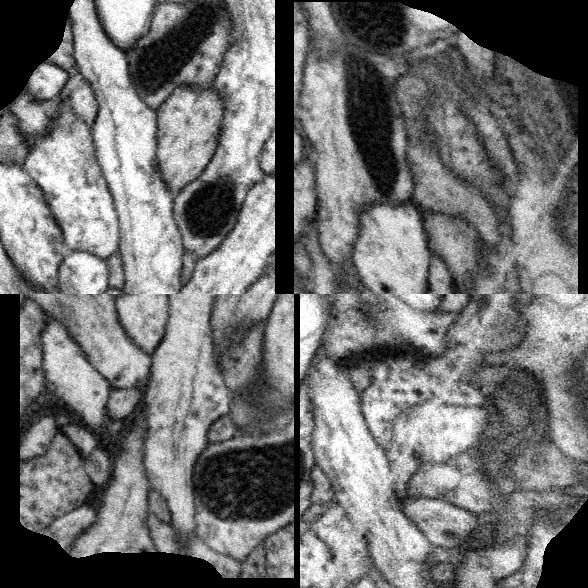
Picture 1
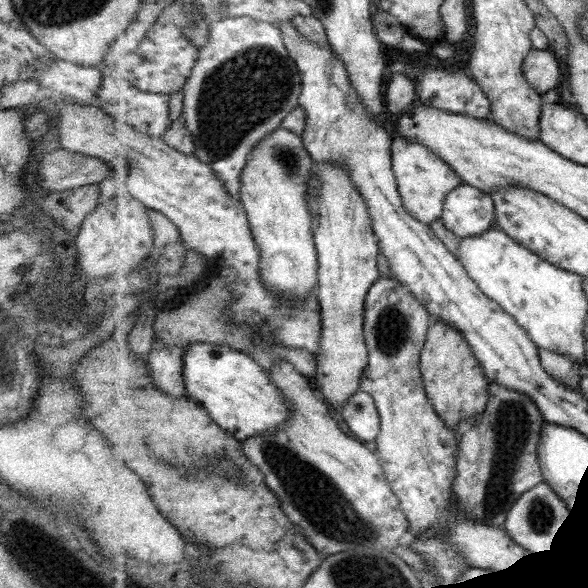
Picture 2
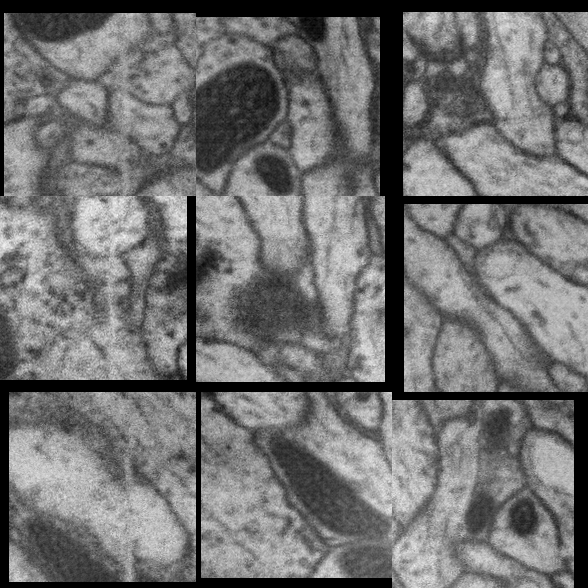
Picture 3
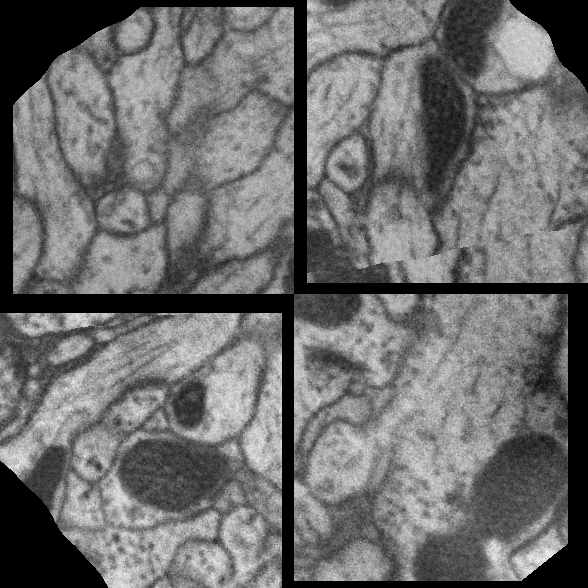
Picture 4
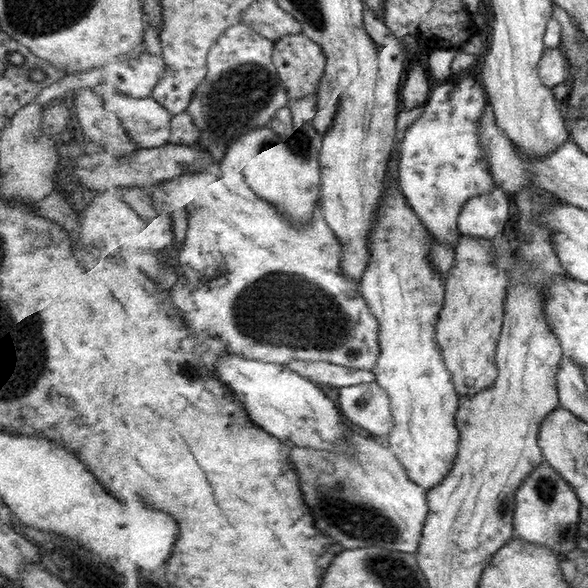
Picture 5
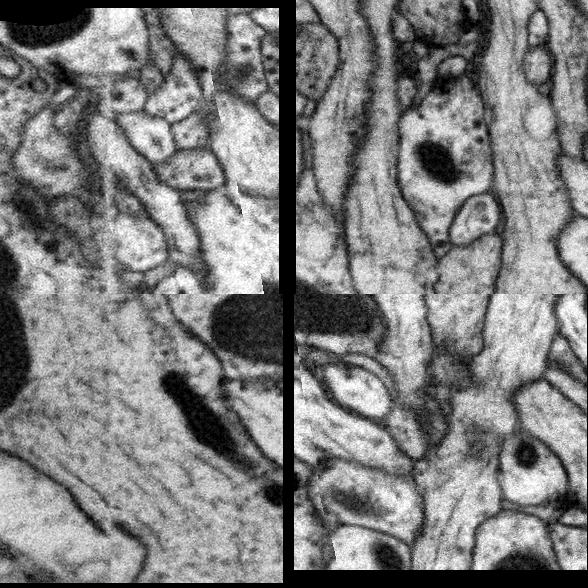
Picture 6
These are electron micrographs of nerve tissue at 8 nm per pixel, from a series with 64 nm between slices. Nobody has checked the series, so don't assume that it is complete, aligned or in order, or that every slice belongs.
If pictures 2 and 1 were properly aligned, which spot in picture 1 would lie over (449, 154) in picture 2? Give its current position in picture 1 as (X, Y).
(108, 323)

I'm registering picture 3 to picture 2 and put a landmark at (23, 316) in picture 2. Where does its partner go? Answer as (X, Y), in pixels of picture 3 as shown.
(13, 303)

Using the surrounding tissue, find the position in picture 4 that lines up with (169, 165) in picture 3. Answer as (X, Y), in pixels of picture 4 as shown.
(264, 499)

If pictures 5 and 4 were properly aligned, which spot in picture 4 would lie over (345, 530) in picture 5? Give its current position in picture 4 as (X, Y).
(459, 101)

